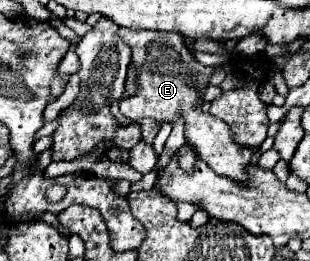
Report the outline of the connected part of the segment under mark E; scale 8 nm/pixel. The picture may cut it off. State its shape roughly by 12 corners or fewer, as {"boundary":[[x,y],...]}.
{"boundary":[[119,28],[137,92],[129,120],[183,118],[217,174],[243,182],[253,152],[201,110],[215,66],[175,32]]}

